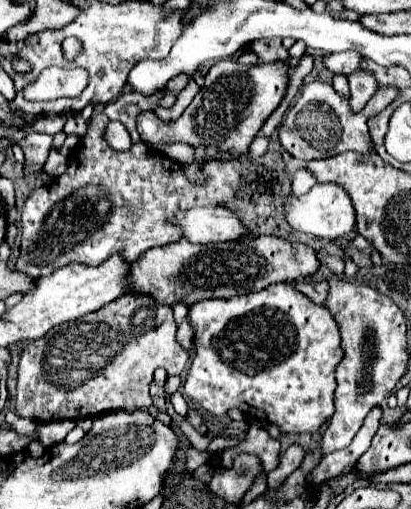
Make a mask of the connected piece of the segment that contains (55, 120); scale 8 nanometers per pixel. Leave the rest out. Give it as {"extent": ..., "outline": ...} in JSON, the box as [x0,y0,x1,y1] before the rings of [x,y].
{"extent":[22,114,67,136],"outline":[[[48,114],[37,118],[37,121],[32,125],[26,125],[22,131],[25,136],[32,133],[42,133],[54,136],[63,130],[67,118],[64,115]]]}

